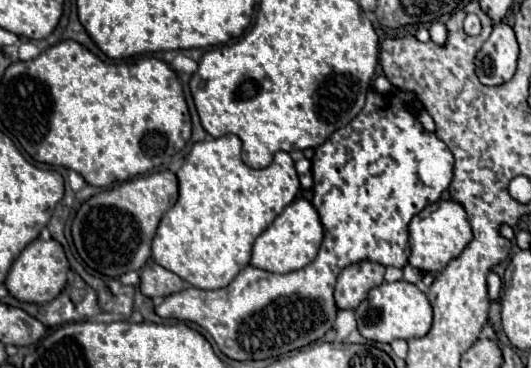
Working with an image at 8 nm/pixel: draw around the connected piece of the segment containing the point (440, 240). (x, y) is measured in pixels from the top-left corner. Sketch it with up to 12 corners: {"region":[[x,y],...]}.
{"region":[[459,202],[409,224],[409,264],[441,272],[473,240]]}

